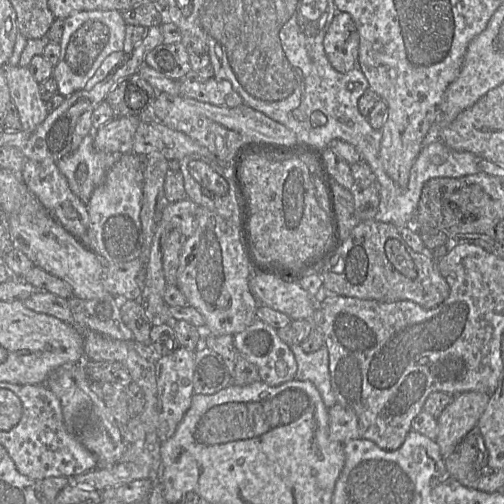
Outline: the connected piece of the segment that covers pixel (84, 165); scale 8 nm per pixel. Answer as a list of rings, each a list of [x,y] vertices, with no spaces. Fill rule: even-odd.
[[[94,130],[86,135],[79,147],[57,161],[60,172],[66,177],[72,192],[85,204],[94,189],[101,185],[109,169],[122,153],[103,152],[93,145]]]

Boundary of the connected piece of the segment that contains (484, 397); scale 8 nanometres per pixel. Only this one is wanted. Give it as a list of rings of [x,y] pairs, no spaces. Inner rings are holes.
[[[477,391],[452,396],[451,403],[438,417],[438,435],[435,441],[443,457],[452,453],[474,429],[490,399],[489,394]]]

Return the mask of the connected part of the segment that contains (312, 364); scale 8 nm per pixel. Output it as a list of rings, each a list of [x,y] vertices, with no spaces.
[[[292,345],[289,348],[297,362],[295,379],[312,382],[328,409],[336,405],[337,401],[331,385],[327,347],[324,345],[313,353],[305,353],[300,345]]]

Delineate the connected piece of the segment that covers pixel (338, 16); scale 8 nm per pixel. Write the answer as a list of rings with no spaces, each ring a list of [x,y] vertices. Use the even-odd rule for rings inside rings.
[[[337,11],[324,38],[326,55],[335,70],[351,71],[358,62],[359,34],[352,17]]]

